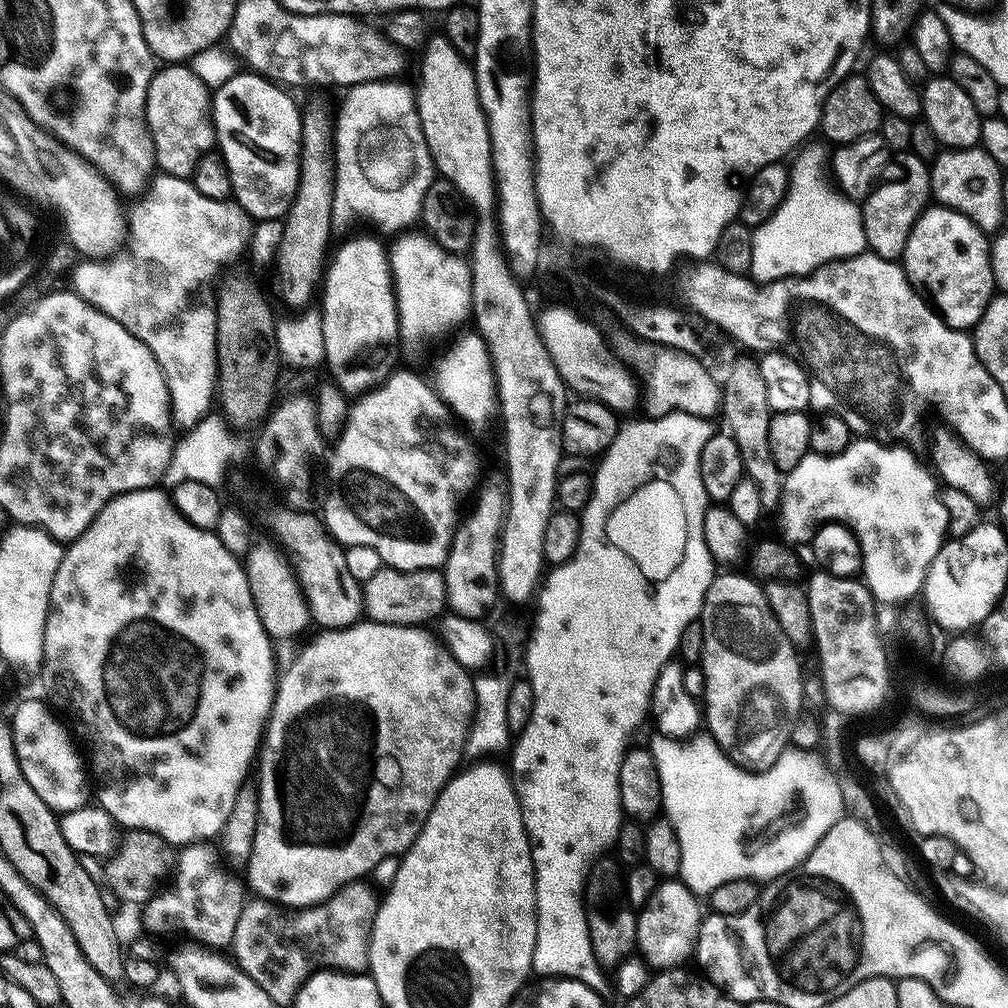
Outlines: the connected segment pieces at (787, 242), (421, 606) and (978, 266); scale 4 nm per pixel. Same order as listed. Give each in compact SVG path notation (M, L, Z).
M807 148L790 164L784 200L776 207L772 217L752 233L754 258L751 275L757 281L807 276L832 260L845 260L847 256L859 256L865 251L866 234L860 217L861 205L846 196L830 179L829 153L820 148Z
M384 566L366 580L362 588L364 588L364 612L368 615L365 617L378 624L424 626L431 616L439 617L446 608L443 575L435 569L403 572L397 568Z
M932 206L918 218L910 238L906 242L906 250L902 257L904 273L912 287L919 290L934 305L940 317L951 328L961 330L975 329L982 318L986 306L992 301L994 285L992 283L992 258L990 255L990 240L981 232L970 218L958 214L943 206Z

